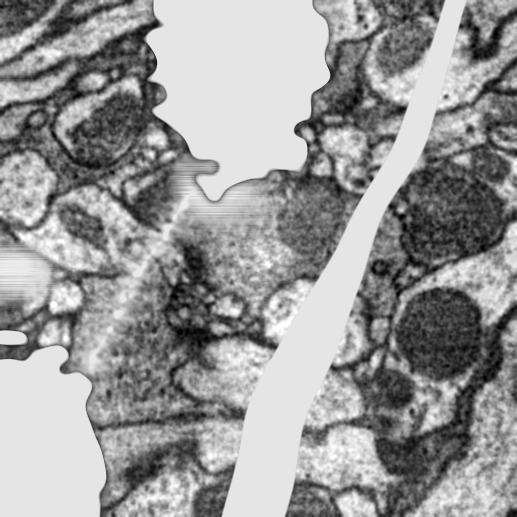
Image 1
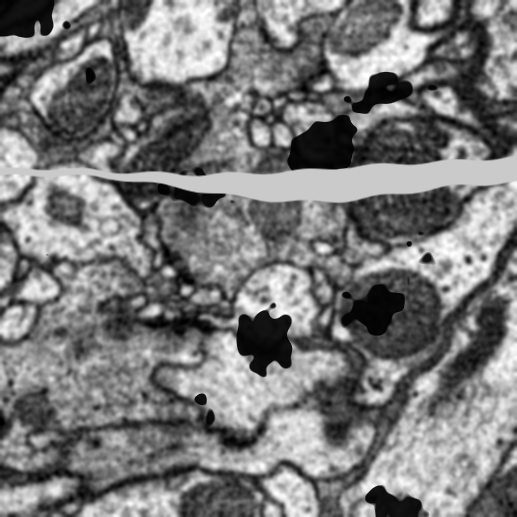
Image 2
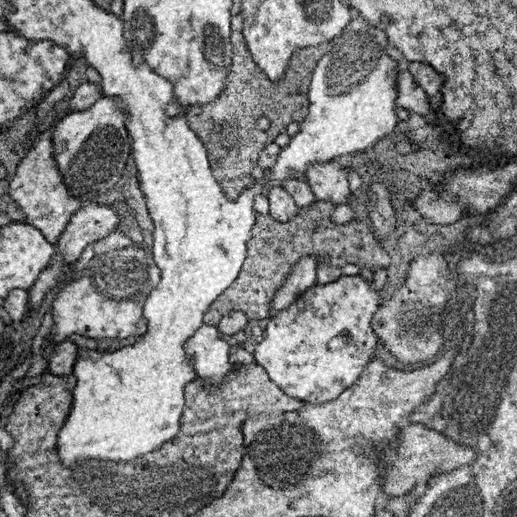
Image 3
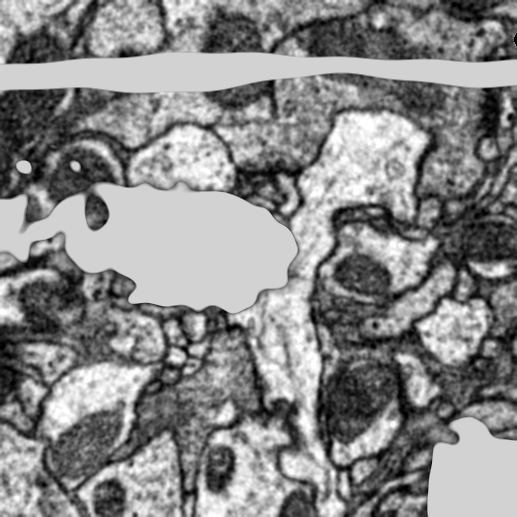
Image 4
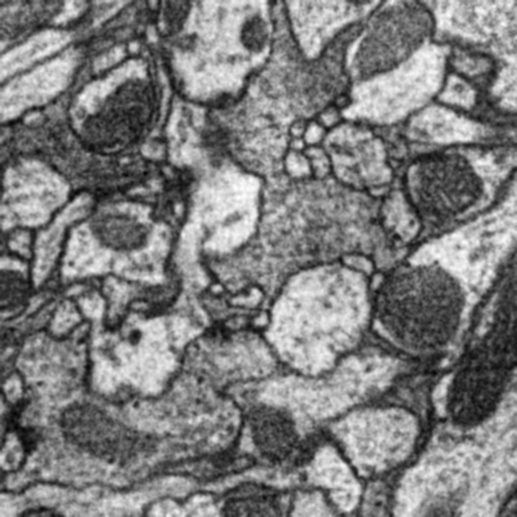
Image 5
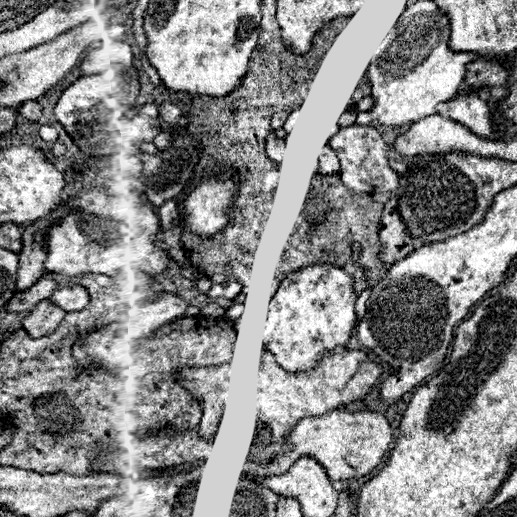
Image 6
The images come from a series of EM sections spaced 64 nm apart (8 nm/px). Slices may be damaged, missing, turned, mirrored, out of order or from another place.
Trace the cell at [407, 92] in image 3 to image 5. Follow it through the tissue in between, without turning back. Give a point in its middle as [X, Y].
[459, 93]

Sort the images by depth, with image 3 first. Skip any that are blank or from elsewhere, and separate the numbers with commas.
3, 4, 5, 6, 2, 1

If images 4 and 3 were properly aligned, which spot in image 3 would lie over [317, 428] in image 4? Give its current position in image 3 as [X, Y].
[134, 129]

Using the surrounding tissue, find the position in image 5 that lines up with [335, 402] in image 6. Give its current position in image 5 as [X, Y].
[349, 400]

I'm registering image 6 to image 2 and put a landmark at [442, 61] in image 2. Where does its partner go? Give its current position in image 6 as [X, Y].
[480, 82]

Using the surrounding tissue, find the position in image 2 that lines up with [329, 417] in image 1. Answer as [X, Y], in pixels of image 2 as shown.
[261, 396]

